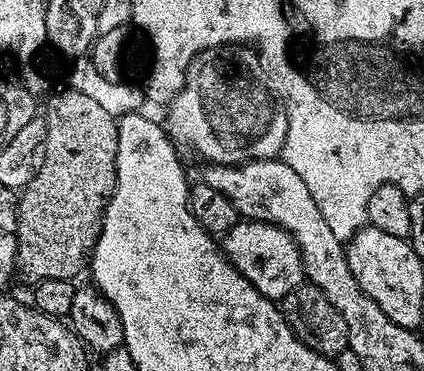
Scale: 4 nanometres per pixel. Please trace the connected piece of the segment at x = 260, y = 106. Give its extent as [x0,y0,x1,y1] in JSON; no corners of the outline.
[166,48,287,166]

